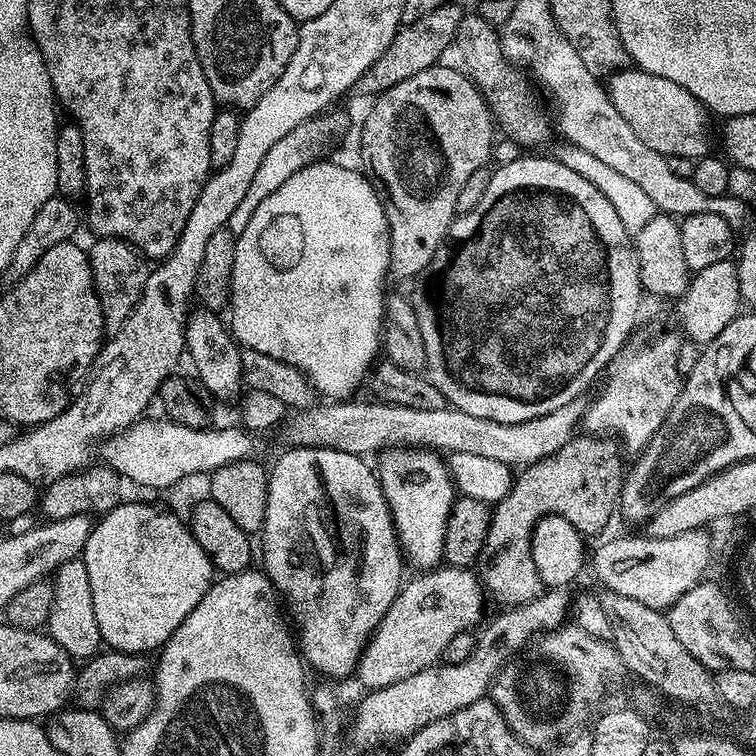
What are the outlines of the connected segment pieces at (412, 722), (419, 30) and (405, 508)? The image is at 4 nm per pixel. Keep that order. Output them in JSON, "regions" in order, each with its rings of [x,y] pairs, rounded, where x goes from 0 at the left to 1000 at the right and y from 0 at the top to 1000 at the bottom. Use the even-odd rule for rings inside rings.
{"regions":[[[[745,778],[722,780],[716,787],[700,796],[700,799],[685,799],[673,803],[663,815],[656,815],[646,827],[639,827],[640,837],[636,835],[630,844],[627,865],[616,870],[616,876],[604,878],[583,877],[581,881],[565,884],[542,897],[532,897],[532,902],[521,902],[509,910],[495,910],[485,917],[487,922],[471,937],[471,954],[464,954],[466,979],[476,989],[497,989],[501,984],[513,984],[517,979],[538,980],[553,966],[569,960],[569,955],[579,955],[627,929],[642,925],[649,917],[656,896],[667,888],[673,873],[687,869],[705,851],[706,844],[721,836],[731,836],[734,831],[747,824],[746,813],[754,810],[754,788]]],[[[589,3],[570,19],[563,19],[541,32],[530,30],[516,61],[511,61],[511,66],[497,78],[495,87],[484,93],[481,102],[471,110],[470,120],[483,122],[488,130],[496,130],[504,122],[516,119],[516,114],[526,114],[526,108],[537,108],[537,103],[583,83],[589,78],[587,67],[591,63],[597,65],[603,57],[606,34],[615,19],[615,12],[608,12],[598,3]]],[[[519,590],[504,597],[500,628],[524,692],[524,706],[538,745],[550,754],[570,754],[586,742],[590,693],[606,652],[593,615],[575,597],[560,590]]]]}

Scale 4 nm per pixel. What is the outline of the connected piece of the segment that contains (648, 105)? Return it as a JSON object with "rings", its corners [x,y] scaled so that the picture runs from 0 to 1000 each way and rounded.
{"rings":[[[840,87],[811,94],[804,103],[802,115],[807,135],[812,135],[812,146],[828,156],[833,172],[839,172],[839,177],[844,177],[844,184],[854,188],[860,198],[870,198],[870,204],[882,208],[901,206],[919,213],[938,205],[939,149],[927,132],[913,124],[913,119],[897,114],[897,108],[886,108],[886,103],[870,103],[870,98],[851,95]]]}

